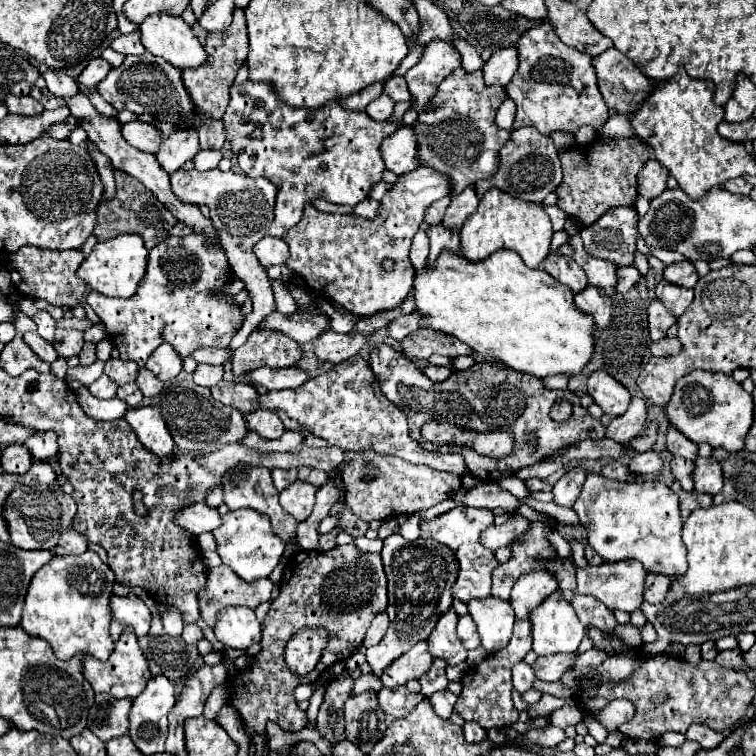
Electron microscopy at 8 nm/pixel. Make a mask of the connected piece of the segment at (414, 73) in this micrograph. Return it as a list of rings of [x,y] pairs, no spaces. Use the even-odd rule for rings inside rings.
[[[430,41],[420,61],[404,75],[412,93],[412,107],[416,111],[426,109],[428,101],[436,95],[436,83],[446,79],[458,65],[460,57],[452,43]]]

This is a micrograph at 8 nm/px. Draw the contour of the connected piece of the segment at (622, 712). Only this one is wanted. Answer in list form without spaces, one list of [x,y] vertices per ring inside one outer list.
[[[620,699],[620,701],[610,703],[608,707],[604,707],[600,713],[596,713],[592,717],[598,723],[602,723],[604,727],[608,727],[608,731],[612,733],[612,731],[616,731],[618,725],[622,725],[622,723],[626,723],[626,721],[630,721],[634,717],[634,705],[630,701]]]

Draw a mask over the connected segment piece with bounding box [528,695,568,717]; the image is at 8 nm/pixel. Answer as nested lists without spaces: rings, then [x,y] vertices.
[[[542,695],[542,699],[538,703],[528,707],[528,715],[530,717],[540,717],[540,715],[548,717],[548,713],[556,711],[558,707],[562,707],[566,703],[568,703],[568,699],[558,699],[558,697],[552,697],[552,695]]]

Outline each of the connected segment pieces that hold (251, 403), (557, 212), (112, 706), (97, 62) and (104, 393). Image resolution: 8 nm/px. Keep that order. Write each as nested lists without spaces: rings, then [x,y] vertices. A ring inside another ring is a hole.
[[[222,379],[210,391],[216,401],[222,401],[224,405],[240,409],[242,413],[250,413],[250,411],[258,409],[258,391],[252,385],[230,383],[230,381]]]
[[[550,205],[550,207],[544,207],[552,225],[554,225],[554,231],[562,231],[564,229],[564,223],[566,223],[566,213],[562,213],[562,209],[558,209],[556,205]]]
[[[108,693],[96,695],[94,705],[90,707],[90,721],[88,729],[98,735],[104,743],[122,737],[128,733],[128,711],[130,711],[132,699],[116,699],[108,697]]]
[[[96,57],[96,59],[90,59],[90,63],[84,67],[84,71],[78,75],[78,79],[76,79],[76,83],[78,85],[82,85],[82,87],[96,87],[104,77],[106,77],[106,73],[110,71],[112,67],[104,61],[104,59],[100,59],[100,57]]]
[[[102,375],[98,381],[94,381],[92,385],[88,385],[88,389],[98,399],[112,399],[112,397],[116,397],[118,385],[114,385],[114,381],[110,381],[106,375]]]

